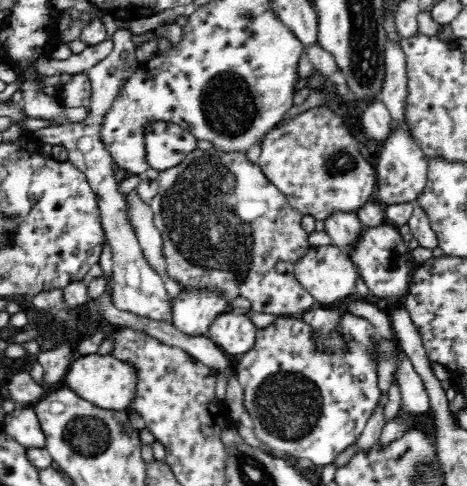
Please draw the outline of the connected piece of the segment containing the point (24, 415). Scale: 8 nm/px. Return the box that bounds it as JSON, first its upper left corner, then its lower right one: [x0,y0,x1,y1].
[1,406,45,448]

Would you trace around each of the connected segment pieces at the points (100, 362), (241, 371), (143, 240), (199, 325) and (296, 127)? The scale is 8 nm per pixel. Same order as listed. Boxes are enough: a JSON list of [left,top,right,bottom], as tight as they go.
[[63,353,144,427],[233,312,381,466],[125,190,167,278],[172,291,232,337],[257,105,377,221]]

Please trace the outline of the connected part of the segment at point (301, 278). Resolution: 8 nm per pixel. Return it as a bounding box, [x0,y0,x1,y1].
[293,245,357,307]

